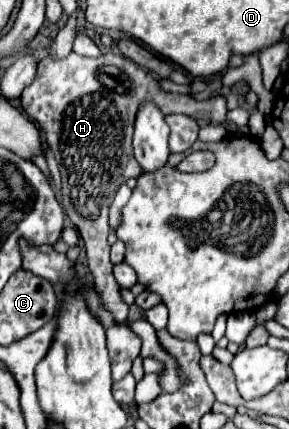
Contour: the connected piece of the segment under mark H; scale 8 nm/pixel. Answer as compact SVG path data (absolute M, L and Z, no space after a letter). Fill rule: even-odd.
M70 52L62 60L46 56L38 64L36 80L24 88L20 100L28 118L44 128L46 142L56 154L62 174L62 208L84 240L94 286L100 290L104 306L114 314L116 322L126 324L130 306L122 300L120 286L112 276L106 238L110 232L108 208L120 182L142 174L140 164L132 156L132 124L140 102L154 100L164 114L186 114L198 122L226 124L232 128L232 134L250 134L250 130L238 128L228 120L224 96L198 102L192 96L162 92L152 74L120 52L106 52L100 58L86 58L76 52Z

